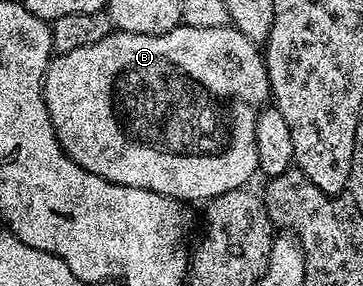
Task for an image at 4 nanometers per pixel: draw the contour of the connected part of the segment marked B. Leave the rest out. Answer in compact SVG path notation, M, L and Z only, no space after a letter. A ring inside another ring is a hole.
M180 24L163 35L135 35L120 31L108 33L103 39L99 39L99 43L90 43L88 47L78 47L76 51L56 54L49 62L45 80L41 82L41 94L45 97L45 106L55 127L55 135L67 156L89 173L99 175L116 185L150 189L164 197L173 197L186 203L208 203L227 191L246 188L250 184L248 181L253 176L258 176L255 127L257 117L271 97L269 76L265 70L262 50L230 24L223 27L191 27Z

